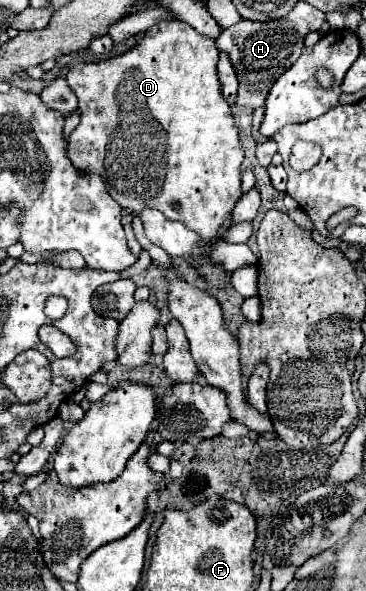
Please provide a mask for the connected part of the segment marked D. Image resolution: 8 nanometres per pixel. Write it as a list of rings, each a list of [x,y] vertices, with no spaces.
[[[172,20],[172,22],[160,22],[160,24],[150,26],[142,34],[142,40],[138,42],[138,46],[132,48],[130,52],[122,54],[122,56],[116,56],[116,58],[110,58],[110,60],[102,60],[102,62],[96,62],[96,64],[76,64],[68,72],[66,80],[68,80],[70,88],[76,92],[78,100],[80,100],[80,124],[70,134],[68,156],[70,156],[70,160],[78,168],[90,170],[90,172],[98,172],[102,176],[102,180],[106,180],[106,188],[108,188],[110,196],[114,196],[114,200],[123,209],[128,208],[134,212],[139,212],[139,206],[152,206],[152,208],[164,212],[164,216],[168,220],[182,222],[186,228],[194,230],[200,236],[200,242],[198,242],[198,248],[192,250],[186,256],[186,260],[192,262],[192,264],[196,264],[200,276],[204,276],[212,286],[224,286],[226,284],[224,282],[226,280],[226,270],[210,258],[210,246],[212,246],[214,240],[222,238],[224,232],[232,226],[232,208],[236,206],[236,202],[242,196],[242,190],[240,190],[240,184],[242,184],[240,164],[242,164],[242,158],[244,158],[244,150],[242,150],[242,144],[240,144],[238,128],[234,124],[230,106],[226,104],[226,100],[220,94],[220,82],[218,82],[216,62],[218,62],[218,48],[216,48],[214,40],[206,40],[202,34],[198,34],[194,28],[190,28],[190,24],[181,20]]]

